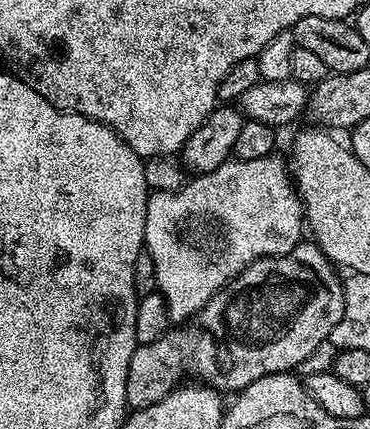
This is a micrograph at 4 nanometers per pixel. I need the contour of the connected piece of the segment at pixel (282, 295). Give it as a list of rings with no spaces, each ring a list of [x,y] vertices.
[[[302,241],[298,243],[295,249],[291,249],[291,253],[286,255],[272,255],[266,259],[256,259],[250,267],[245,268],[235,279],[229,280],[222,291],[217,291],[211,297],[211,301],[207,301],[207,305],[201,310],[199,322],[201,327],[189,327],[193,325],[181,325],[176,329],[171,329],[163,337],[159,337],[159,341],[151,341],[150,343],[142,343],[137,346],[135,353],[131,357],[131,365],[127,373],[127,393],[125,394],[125,402],[133,411],[142,411],[151,405],[155,405],[159,401],[163,401],[163,397],[171,394],[176,387],[182,386],[184,377],[188,371],[194,371],[198,375],[202,384],[208,385],[218,393],[236,393],[242,391],[247,385],[251,385],[255,381],[259,381],[259,377],[267,377],[268,375],[279,375],[282,373],[292,372],[293,367],[297,367],[300,363],[305,363],[321,346],[326,346],[329,334],[337,328],[339,321],[345,312],[345,289],[343,279],[338,268],[333,266],[333,262],[323,252],[318,249],[316,242]]]

